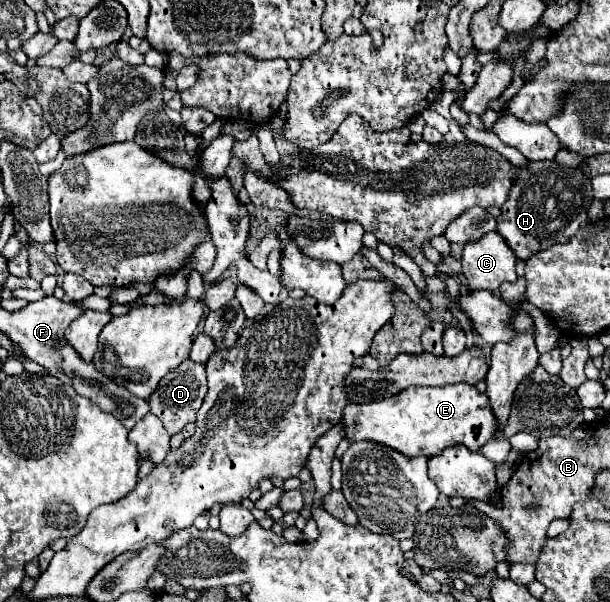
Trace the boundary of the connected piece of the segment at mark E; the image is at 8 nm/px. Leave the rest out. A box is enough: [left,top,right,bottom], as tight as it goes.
[342,384,496,456]

